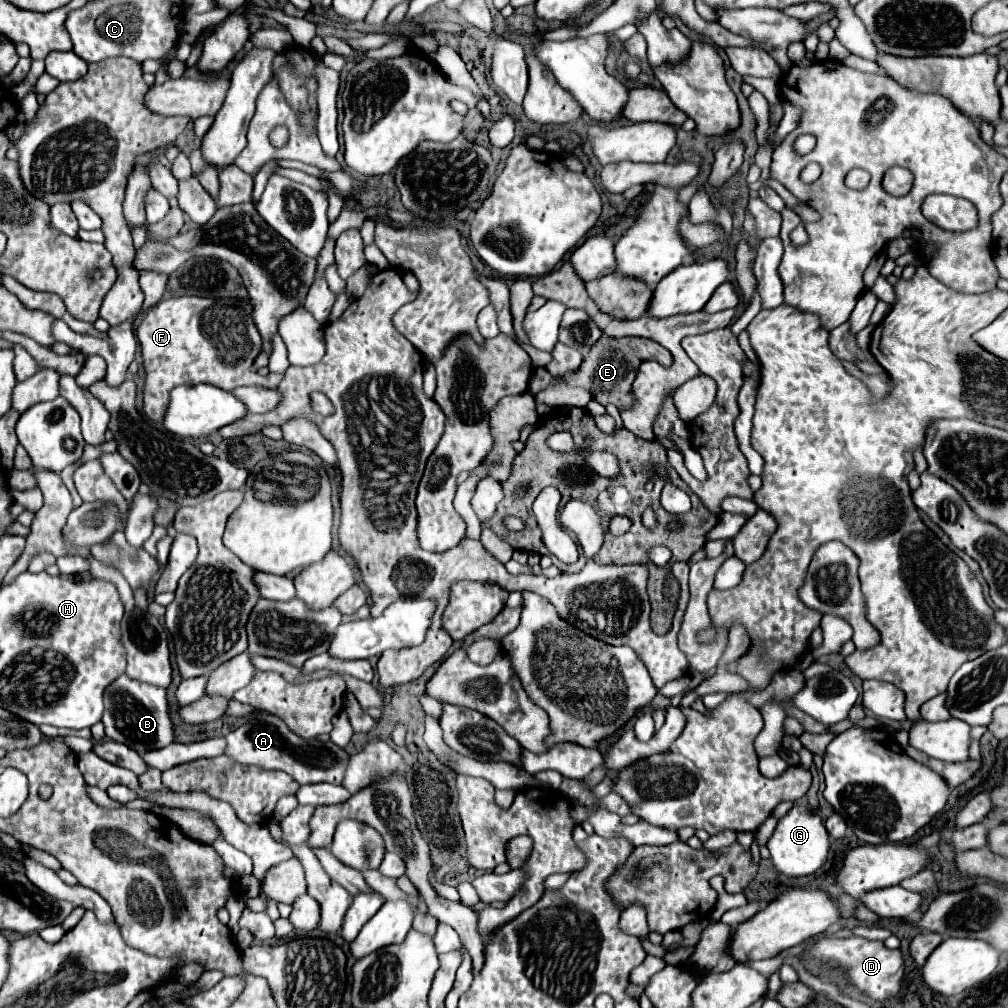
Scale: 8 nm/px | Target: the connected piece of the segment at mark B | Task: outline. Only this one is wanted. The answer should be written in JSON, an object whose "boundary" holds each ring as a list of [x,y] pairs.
{"boundary":[[[123,674],[105,688],[103,702],[105,702],[105,712],[103,712],[101,722],[105,726],[105,736],[109,740],[129,744],[129,748],[141,754],[163,748],[173,742],[173,724],[171,724],[169,710],[167,710],[165,688],[139,682]]]}

